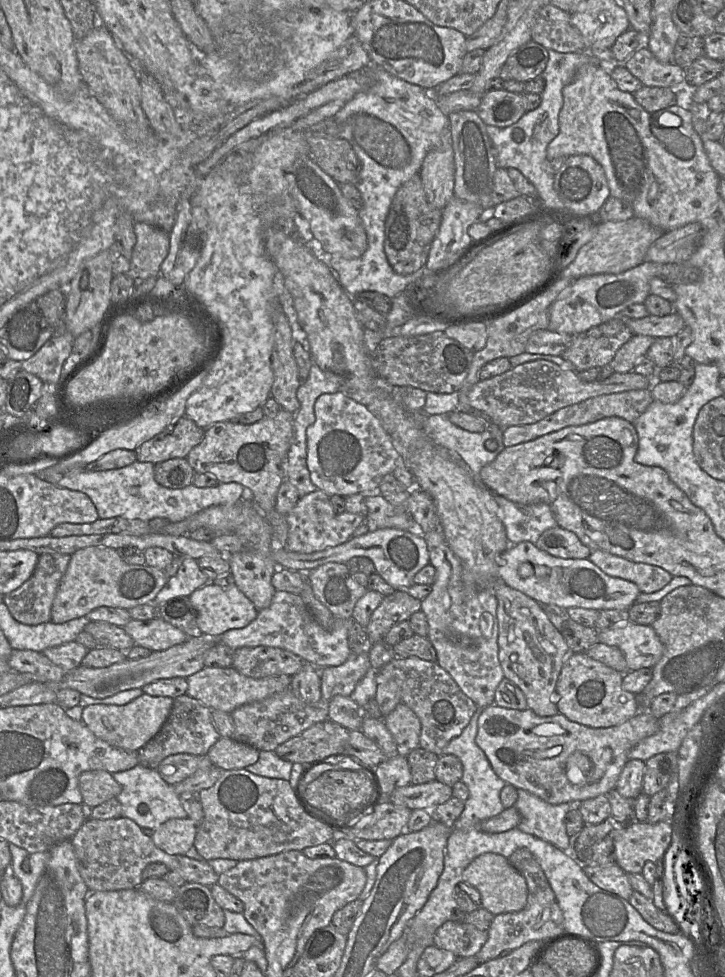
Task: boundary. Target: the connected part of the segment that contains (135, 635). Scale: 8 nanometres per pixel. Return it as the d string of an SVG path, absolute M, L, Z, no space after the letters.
M158 616L148 621L131 619L123 629L136 646L147 648L151 652L166 650L188 639L184 632Z

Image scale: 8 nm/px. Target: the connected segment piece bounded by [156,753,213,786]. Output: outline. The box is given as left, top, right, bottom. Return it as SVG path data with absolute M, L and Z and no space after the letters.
M180 753L166 757L156 770L165 783L174 786L193 775L197 770L206 770L212 765L206 755L196 756Z

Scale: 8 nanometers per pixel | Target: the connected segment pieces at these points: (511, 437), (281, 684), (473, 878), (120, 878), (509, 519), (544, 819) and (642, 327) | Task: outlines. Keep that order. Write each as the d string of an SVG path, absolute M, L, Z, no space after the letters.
M650 389L630 390L589 398L582 402L561 408L533 424L505 428L503 432L503 444L505 447L514 446L534 440L568 426L579 426L593 423L606 417L620 417L633 423L653 401L654 398Z
M231 666L227 668L204 667L186 678L188 683L186 694L211 710L219 710L230 714L244 704L263 700L289 689L291 678L292 676L288 675L278 675L255 679L240 674Z
M485 853L476 857L463 871L462 880L476 888L481 895L481 906L494 916L508 912L518 912L527 903L525 878L510 864L507 858Z
M123 816L116 819L87 819L71 838L78 869L89 892L134 889L144 881L143 870L152 863L162 863L169 871L178 872L185 882L206 886L217 883L219 875L208 861L195 860L185 855L170 855L155 846L152 839L131 819Z
M494 495L494 498L511 545L524 541L535 544L545 530L558 525L548 504L525 505L499 495Z
M517 789L518 799L515 807L520 813L521 820L518 828L541 840L544 840L561 850L567 850L573 845L573 839L567 834L565 816L574 803L550 804L536 795Z
M675 311L662 317L648 315L641 319L623 317L621 319L632 335L645 335L654 338L675 337L685 327L683 318Z

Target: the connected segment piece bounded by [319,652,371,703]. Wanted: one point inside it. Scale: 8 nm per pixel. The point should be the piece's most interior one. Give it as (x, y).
(335, 680)

